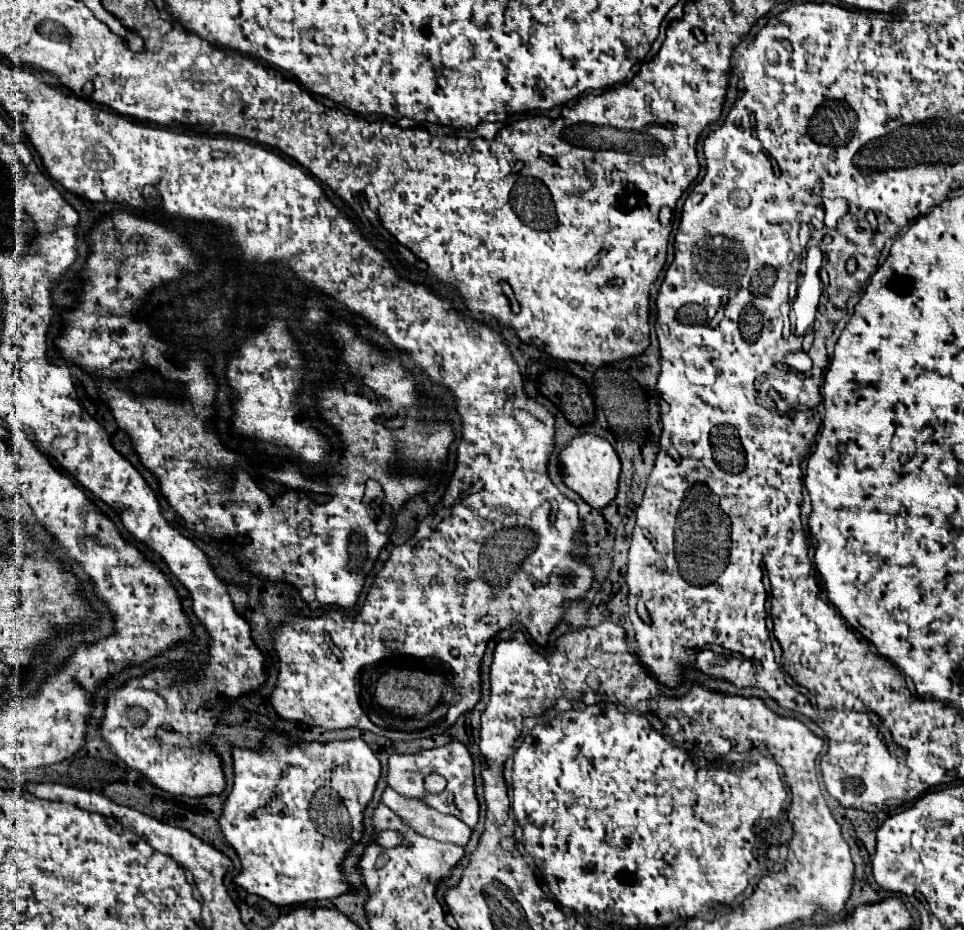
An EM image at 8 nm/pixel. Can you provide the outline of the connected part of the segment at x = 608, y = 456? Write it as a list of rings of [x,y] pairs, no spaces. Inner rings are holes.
[[[582,434],[576,436],[566,450],[560,454],[560,466],[562,466],[562,480],[568,488],[572,488],[576,494],[582,496],[586,504],[600,510],[606,508],[618,492],[618,476],[620,476],[620,460],[614,448],[600,436],[594,434]]]

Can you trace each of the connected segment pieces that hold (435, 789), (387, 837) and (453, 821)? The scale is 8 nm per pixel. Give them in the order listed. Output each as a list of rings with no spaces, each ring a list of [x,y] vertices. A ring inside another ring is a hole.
[[[430,774],[430,776],[426,778],[426,790],[428,790],[428,792],[438,794],[438,792],[442,792],[444,788],[446,788],[446,780],[444,780],[442,776],[438,776],[438,774]]]
[[[384,830],[378,834],[378,844],[382,848],[394,848],[396,844],[400,844],[400,840],[402,840],[402,836],[398,832],[392,832],[392,830]]]
[[[392,788],[384,790],[382,802],[390,810],[398,812],[398,816],[402,816],[422,836],[428,836],[428,838],[434,838],[440,842],[452,842],[458,846],[466,846],[466,842],[472,834],[472,830],[464,822],[460,822],[456,816],[440,814],[418,800],[400,796]]]

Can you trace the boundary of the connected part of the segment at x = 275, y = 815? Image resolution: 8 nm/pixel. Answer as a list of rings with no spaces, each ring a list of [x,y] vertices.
[[[268,732],[260,752],[234,748],[234,788],[224,804],[220,828],[236,848],[242,872],[234,878],[246,892],[266,898],[276,906],[302,904],[342,896],[350,884],[342,876],[342,862],[354,842],[364,836],[364,810],[372,800],[380,778],[380,760],[362,740],[346,742],[302,742],[288,744],[286,734]]]

